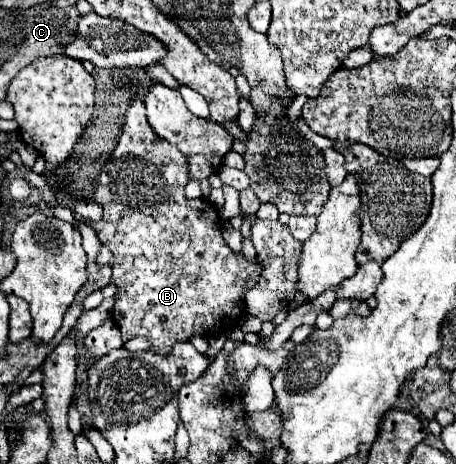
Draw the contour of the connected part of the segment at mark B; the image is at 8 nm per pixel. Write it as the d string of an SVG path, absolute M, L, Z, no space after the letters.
M132 95L130 103L128 103L128 117L124 121L124 131L122 131L122 137L114 149L114 153L110 155L110 159L104 163L102 167L102 173L94 185L94 195L92 199L104 209L102 211L102 219L100 221L84 221L86 225L90 225L98 239L102 241L102 245L106 245L112 253L114 253L114 259L110 263L112 267L112 283L118 287L116 295L114 295L114 311L112 311L112 319L118 323L120 331L122 331L122 341L128 341L132 337L146 337L150 341L150 349L154 353L160 353L160 355L168 355L174 347L174 343L178 341L186 341L190 335L202 335L202 337L214 337L214 335L220 335L220 333L226 333L230 331L238 321L240 317L244 315L244 293L246 293L246 281L248 279L258 279L260 275L260 265L258 263L248 263L244 259L242 253L236 253L232 251L226 241L222 239L222 229L220 229L220 223L218 223L218 213L214 209L214 205L210 201L204 201L202 197L200 199L188 199L184 195L184 187L186 187L186 181L188 181L188 159L186 155L178 153L178 149L174 145L170 145L166 139L158 137L156 131L150 127L148 123L148 117L146 117L146 107L144 107L144 101L140 95Z

